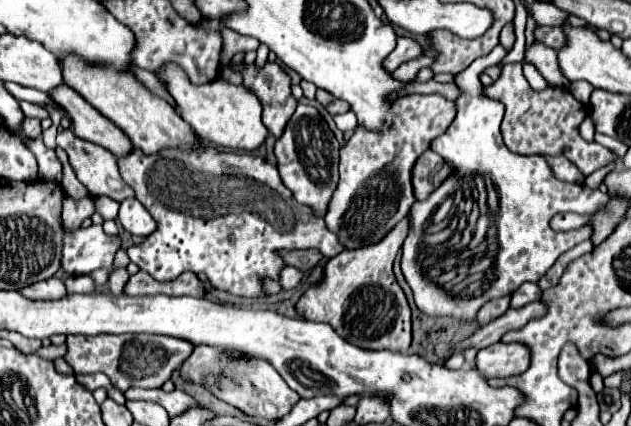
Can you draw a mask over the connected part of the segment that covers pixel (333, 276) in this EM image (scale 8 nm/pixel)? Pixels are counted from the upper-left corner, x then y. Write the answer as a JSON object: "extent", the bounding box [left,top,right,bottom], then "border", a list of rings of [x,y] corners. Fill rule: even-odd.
{"extent":[296,217,412,353],"border":[[[404,217],[392,231],[386,233],[384,239],[380,239],[376,245],[360,247],[360,249],[346,249],[338,257],[330,259],[326,265],[324,281],[318,287],[310,287],[298,301],[296,311],[308,319],[308,321],[320,321],[328,323],[342,339],[348,339],[352,345],[362,349],[390,349],[398,353],[406,353],[410,347],[412,331],[410,331],[410,305],[406,301],[406,295],[402,287],[396,283],[396,277],[392,273],[392,263],[402,247],[406,235],[410,229],[410,217]]]}

